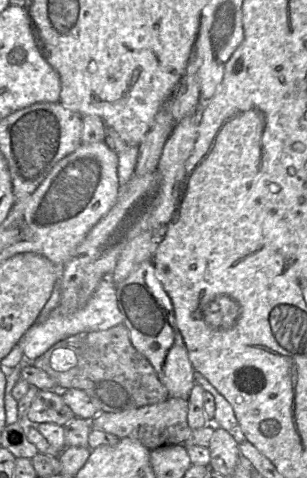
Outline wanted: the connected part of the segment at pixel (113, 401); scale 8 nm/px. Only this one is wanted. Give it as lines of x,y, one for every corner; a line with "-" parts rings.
124,324
85,332
57,342
32,365
51,376
61,390
83,390
99,412
121,412
165,401
170,397
155,369
131,343

